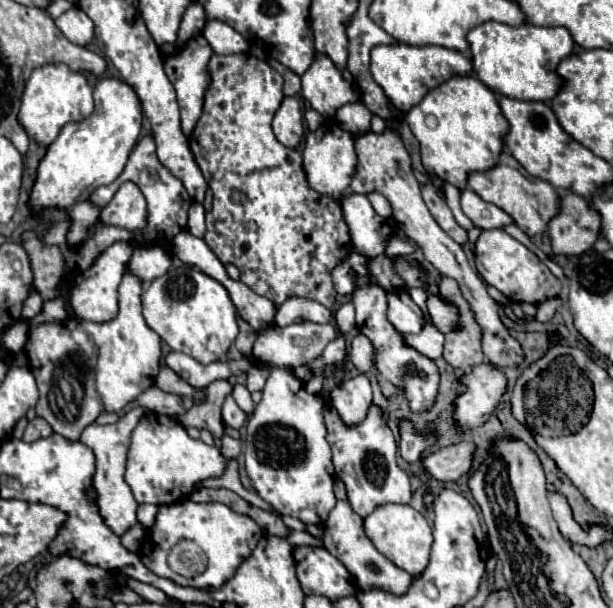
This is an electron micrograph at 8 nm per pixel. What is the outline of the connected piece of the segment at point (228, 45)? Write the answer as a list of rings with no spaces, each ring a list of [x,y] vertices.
[[[207,21],[203,37],[209,41],[211,49],[217,55],[233,55],[249,51],[249,41],[243,39],[243,35],[239,35],[233,27],[229,27],[223,21]]]

